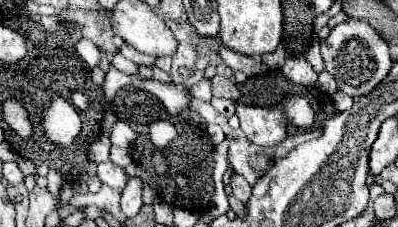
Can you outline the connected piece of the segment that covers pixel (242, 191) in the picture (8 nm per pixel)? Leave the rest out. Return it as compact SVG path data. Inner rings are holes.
M233 174L229 185L232 188L233 195L242 203L246 204L252 194L252 187L245 178L239 174Z

